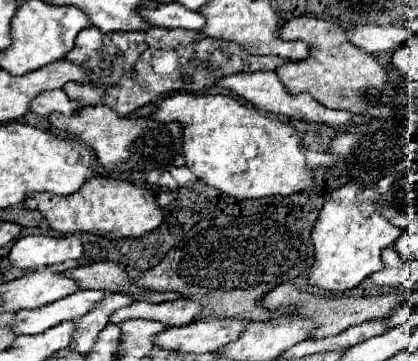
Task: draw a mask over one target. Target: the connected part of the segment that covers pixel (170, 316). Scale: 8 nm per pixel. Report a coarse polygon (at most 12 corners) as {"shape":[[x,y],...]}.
{"shape":[[136,301],[110,321],[162,321],[168,327],[194,323],[200,301]]}

